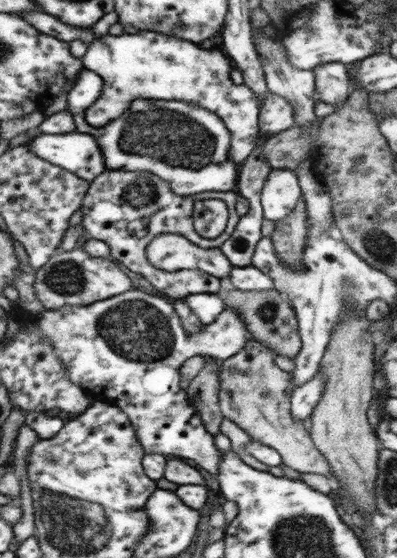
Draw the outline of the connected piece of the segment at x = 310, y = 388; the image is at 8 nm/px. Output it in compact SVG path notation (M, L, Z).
M319 371L306 384L293 390L290 396L291 417L295 421L304 421L313 414L315 406L321 399L326 379L324 373Z

